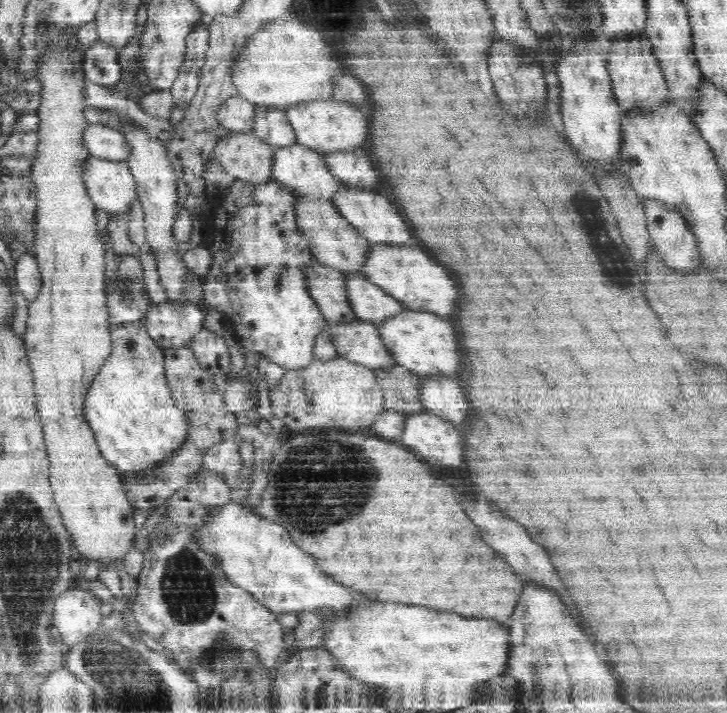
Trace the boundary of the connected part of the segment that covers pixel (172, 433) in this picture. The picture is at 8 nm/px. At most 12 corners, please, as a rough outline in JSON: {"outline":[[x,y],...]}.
{"outline":[[143,321],[111,325],[86,395],[103,457],[138,480],[191,420]]}

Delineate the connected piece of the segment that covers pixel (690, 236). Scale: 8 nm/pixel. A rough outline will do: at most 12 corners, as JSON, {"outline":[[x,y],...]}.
{"outline":[[658,199],[645,207],[656,255],[697,274],[700,249],[686,219]]}

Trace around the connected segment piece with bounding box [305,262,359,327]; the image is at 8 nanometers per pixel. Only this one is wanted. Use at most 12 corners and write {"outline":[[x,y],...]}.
{"outline":[[317,262],[305,273],[328,327],[359,320],[347,274]]}

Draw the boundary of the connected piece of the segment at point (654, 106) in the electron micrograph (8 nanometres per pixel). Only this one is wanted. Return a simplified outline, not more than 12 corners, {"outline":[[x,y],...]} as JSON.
{"outline":[[647,37],[612,42],[606,66],[623,116],[670,103]]}

